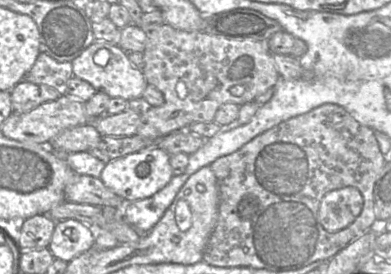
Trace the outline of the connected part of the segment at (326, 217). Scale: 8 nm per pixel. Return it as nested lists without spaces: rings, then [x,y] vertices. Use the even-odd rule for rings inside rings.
[[[352,186],[343,187],[327,193],[320,202],[318,221],[329,233],[348,227],[361,213],[363,197]]]

